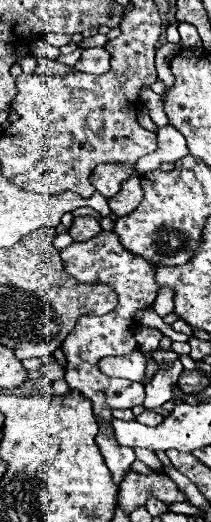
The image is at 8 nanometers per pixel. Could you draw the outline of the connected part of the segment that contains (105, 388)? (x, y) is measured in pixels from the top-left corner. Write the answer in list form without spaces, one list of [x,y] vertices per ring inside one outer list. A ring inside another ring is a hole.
[[[102,231],[100,235],[92,237],[84,243],[72,243],[62,253],[62,263],[66,273],[74,275],[80,283],[104,283],[112,287],[118,293],[118,305],[114,311],[102,315],[102,317],[82,317],[80,323],[76,323],[72,335],[62,345],[62,351],[68,359],[66,363],[66,383],[72,391],[78,391],[84,395],[94,409],[94,417],[100,425],[100,431],[96,435],[96,445],[100,447],[100,453],[112,471],[114,483],[120,483],[124,473],[130,469],[134,457],[134,451],[128,447],[122,447],[114,439],[114,431],[110,427],[112,409],[130,409],[134,405],[142,405],[144,401],[144,385],[130,381],[130,379],[112,379],[104,375],[98,369],[98,361],[106,356],[122,356],[131,353],[138,348],[134,339],[134,329],[138,327],[136,313],[152,307],[160,285],[156,283],[152,263],[148,259],[140,259],[138,255],[132,255],[128,249],[122,247],[120,237],[114,231]]]

